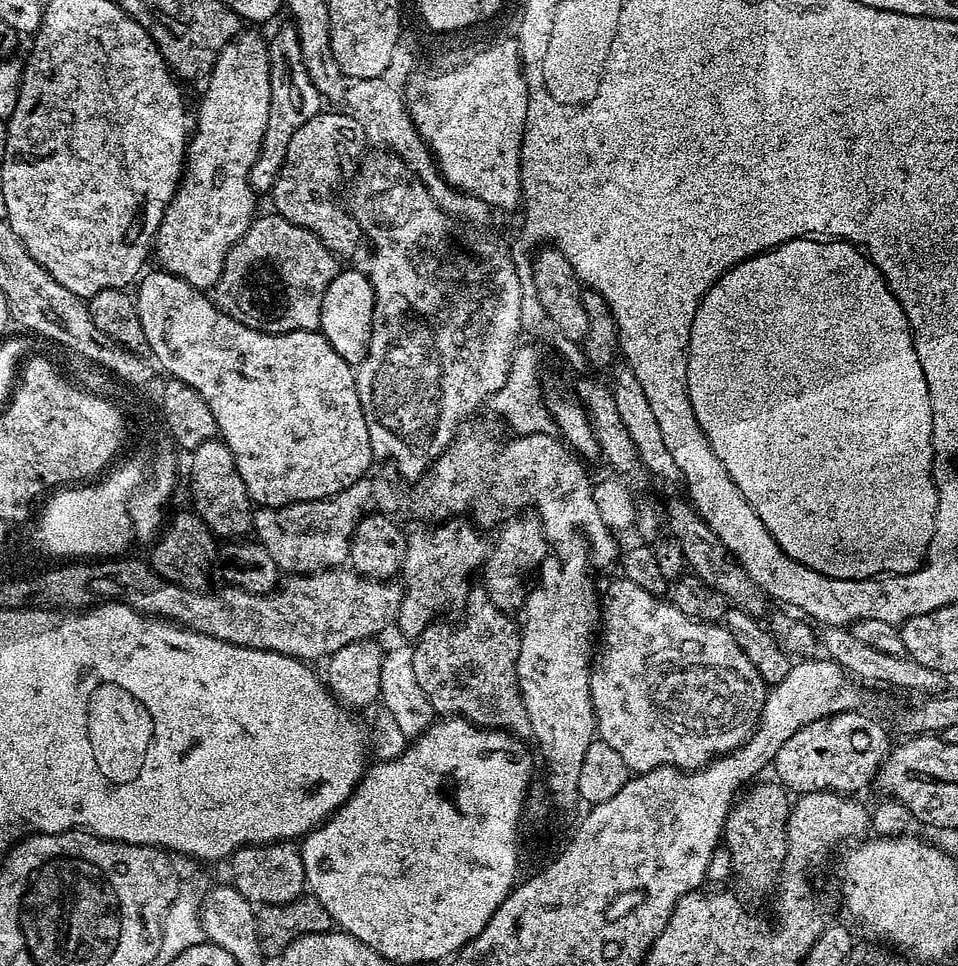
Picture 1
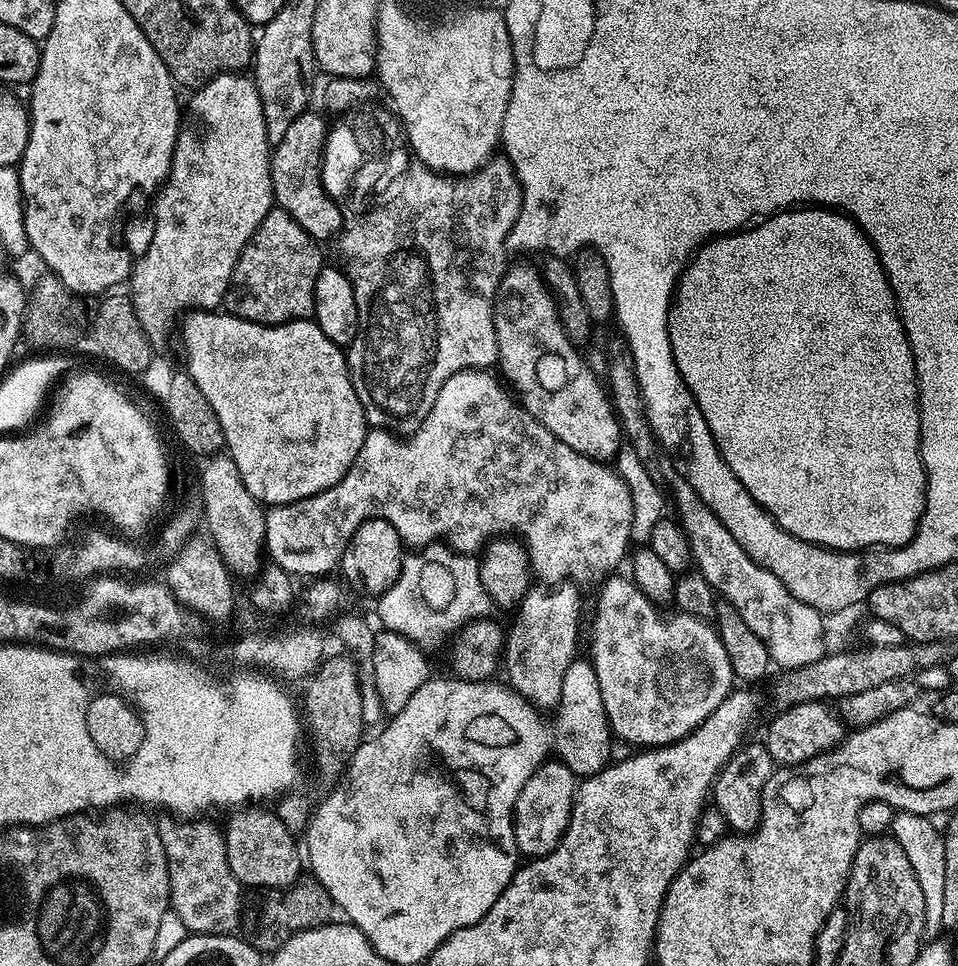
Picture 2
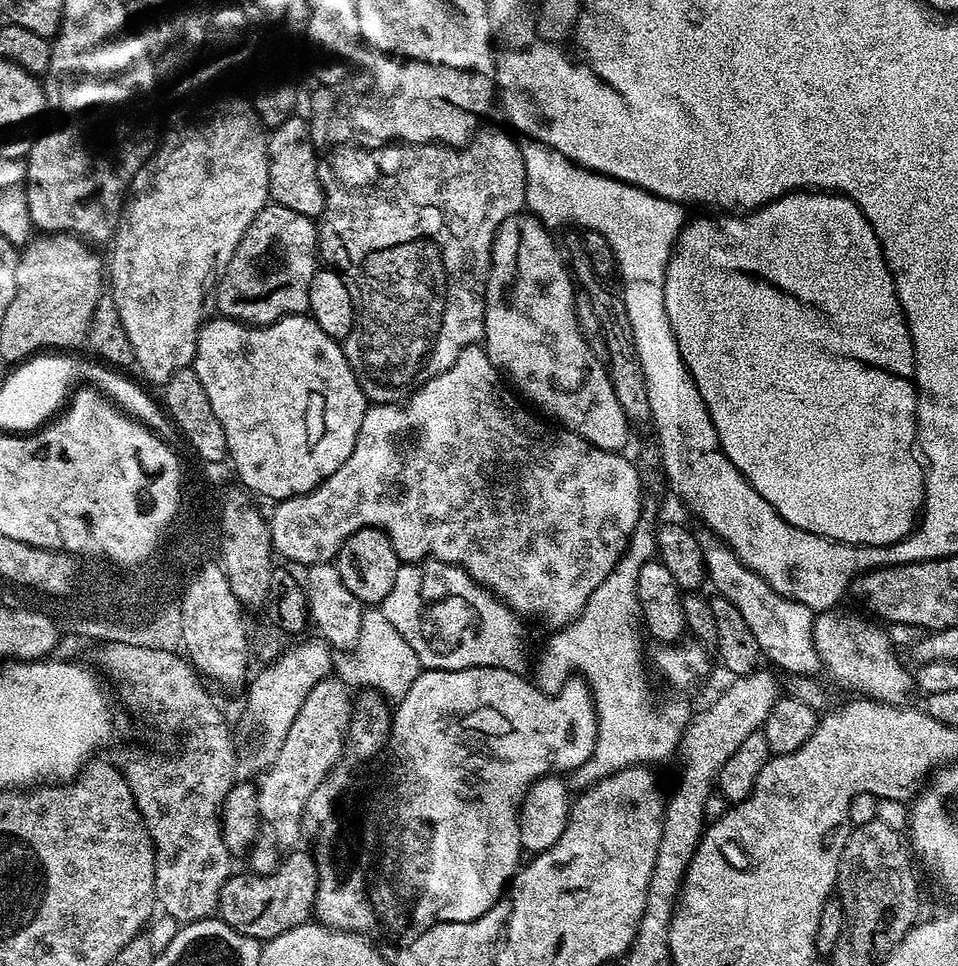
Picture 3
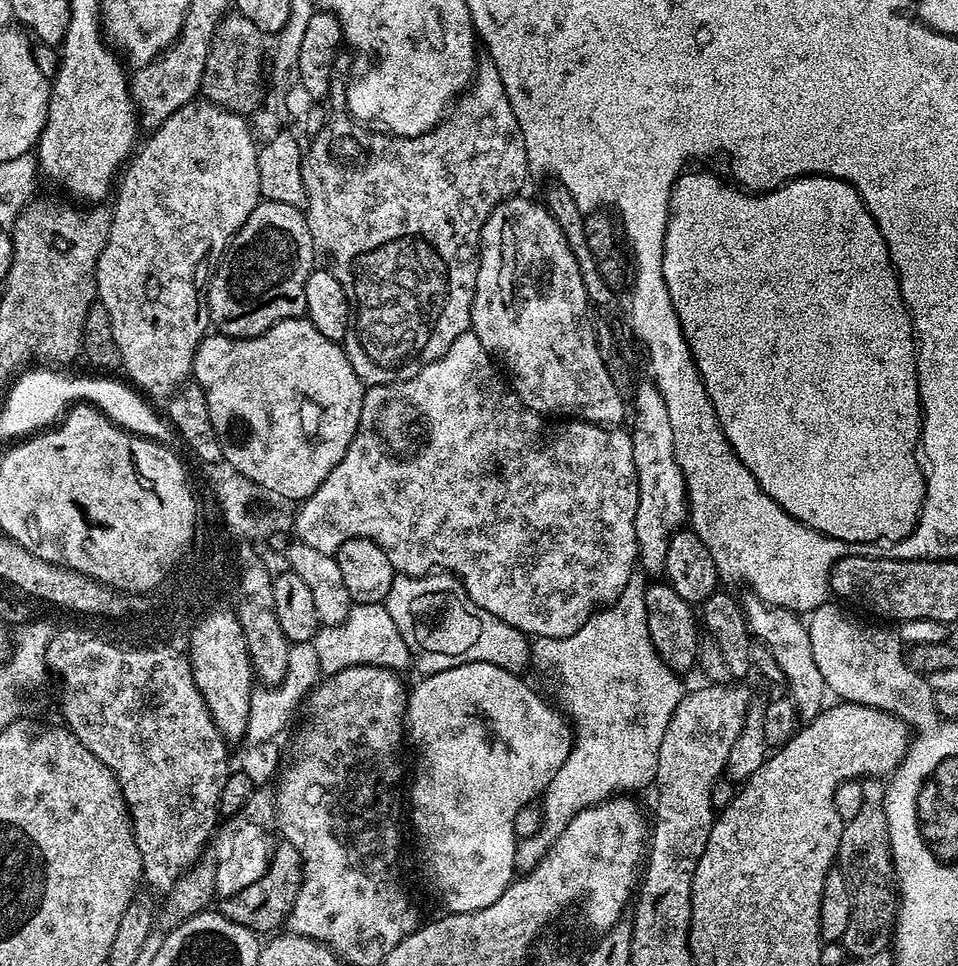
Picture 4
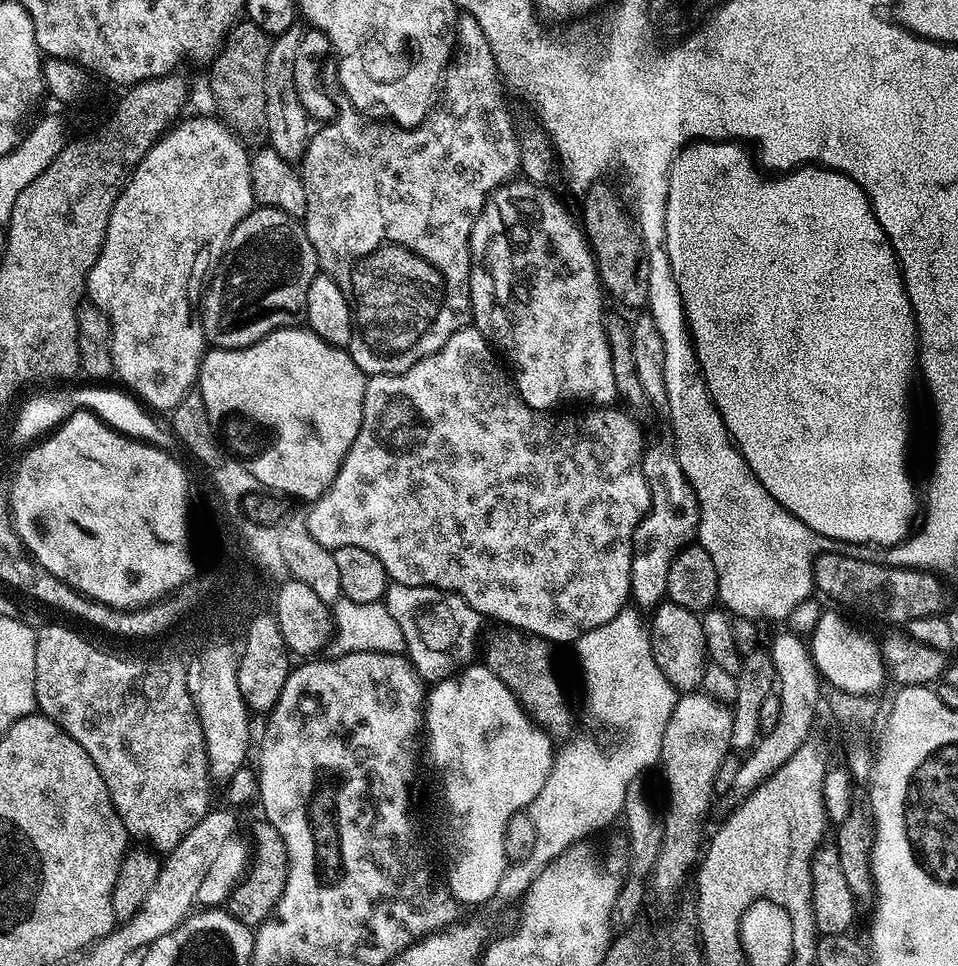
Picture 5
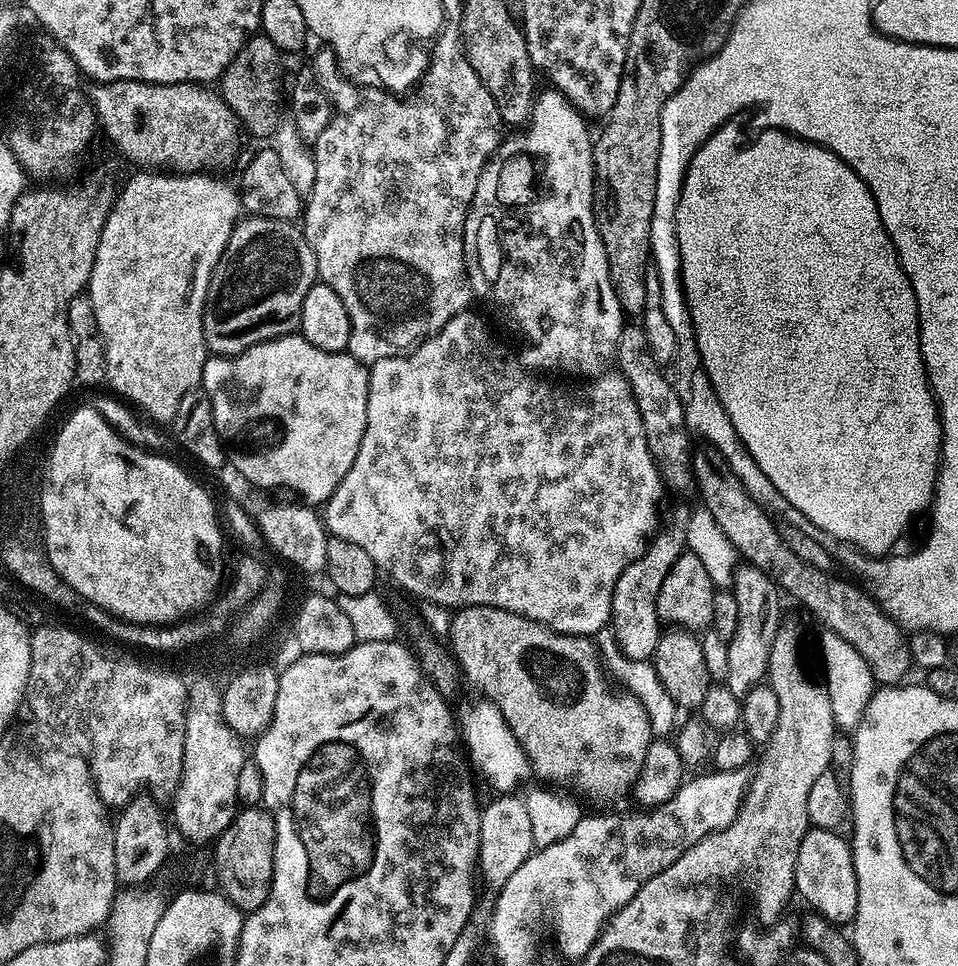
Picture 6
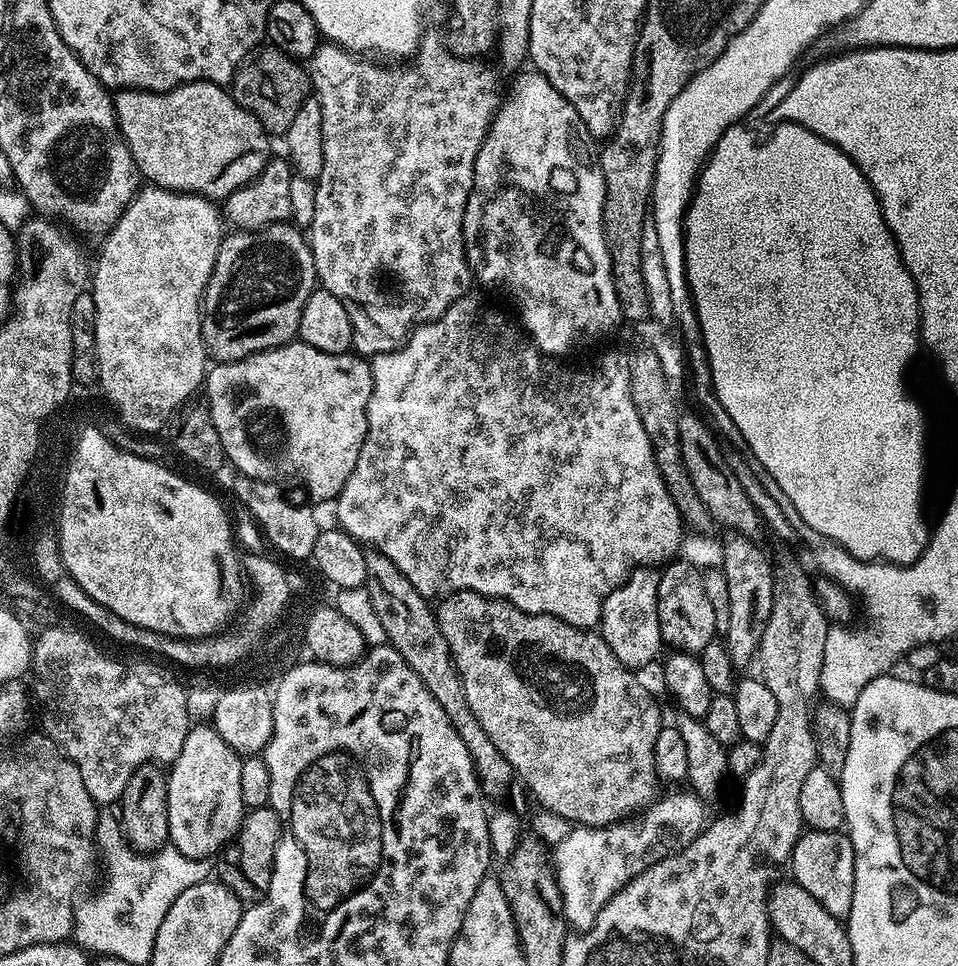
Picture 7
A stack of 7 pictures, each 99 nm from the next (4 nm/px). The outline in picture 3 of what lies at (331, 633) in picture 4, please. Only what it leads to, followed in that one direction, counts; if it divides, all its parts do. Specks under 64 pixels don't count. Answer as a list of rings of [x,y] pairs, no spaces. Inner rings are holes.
[[[382,610],[365,611],[362,626],[358,630],[358,640],[351,656],[349,670],[356,672],[357,678],[364,683],[364,686],[379,692],[381,696],[392,702],[399,702],[408,693],[410,686],[414,686],[422,671],[418,654],[410,650],[406,638],[402,638],[402,634],[394,630],[394,625],[386,619],[386,614]]]

